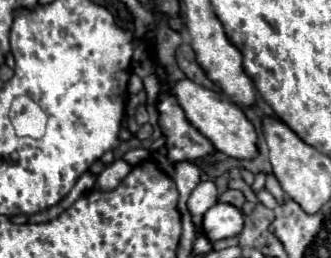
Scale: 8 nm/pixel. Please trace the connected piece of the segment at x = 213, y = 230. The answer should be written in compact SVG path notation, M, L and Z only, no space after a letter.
M217 202L203 216L205 236L209 236L211 242L217 242L221 238L239 236L243 230L243 218L245 218L245 214L239 208L225 204L225 202Z

